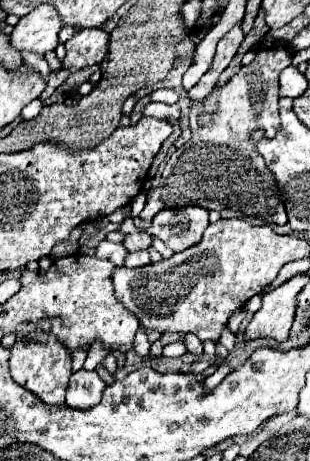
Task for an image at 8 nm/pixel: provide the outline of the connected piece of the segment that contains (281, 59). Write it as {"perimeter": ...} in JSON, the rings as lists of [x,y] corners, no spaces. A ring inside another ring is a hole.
{"perimeter":[[[288,49],[260,51],[256,59],[244,65],[222,89],[214,89],[208,99],[192,105],[192,139],[170,155],[160,185],[148,191],[146,205],[138,215],[142,221],[150,221],[160,209],[198,205],[208,211],[234,209],[268,223],[286,225],[288,219],[276,181],[264,167],[264,159],[260,159],[252,143],[248,143],[248,133],[264,129],[266,135],[276,135],[280,127],[278,75],[290,65],[290,59],[292,53]]]}

